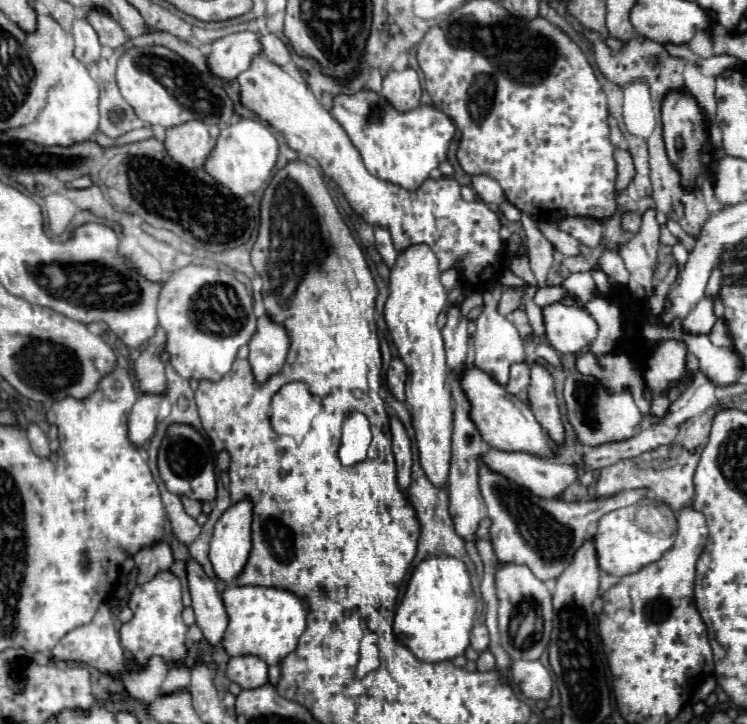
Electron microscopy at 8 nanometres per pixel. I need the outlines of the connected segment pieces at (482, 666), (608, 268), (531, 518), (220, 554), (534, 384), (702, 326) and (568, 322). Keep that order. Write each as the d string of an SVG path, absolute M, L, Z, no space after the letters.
M482 651L476 661L478 671L492 671L494 669L494 655L490 651Z
M604 251L602 253L602 257L600 257L600 267L602 267L602 271L608 275L608 277L612 277L616 283L620 283L620 285L626 285L628 283L628 269L624 267L624 261L620 259L620 255L618 253L614 253L614 251Z
M480 465L480 491L490 517L490 541L496 559L500 563L526 565L540 581L558 579L562 575L582 543L596 533L596 523L604 513L634 505L648 493L644 489L622 491L604 501L540 499L528 489L490 471L486 465Z
M242 499L224 511L214 527L214 537L210 543L210 561L220 579L226 583L234 581L250 555L252 523L252 503Z
M530 363L528 399L530 399L530 409L536 415L536 421L544 427L544 431L554 443L562 445L564 425L558 409L558 399L554 393L554 377L540 363Z
M704 297L684 319L684 329L690 333L710 333L714 321L714 297Z
M564 303L542 307L542 319L548 343L560 353L578 353L588 349L598 331L596 321L588 313Z

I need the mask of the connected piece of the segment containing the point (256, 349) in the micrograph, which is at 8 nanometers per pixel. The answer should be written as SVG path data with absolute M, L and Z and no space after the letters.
M262 315L258 319L256 335L252 335L248 343L248 361L254 373L254 381L258 385L266 383L272 375L280 373L288 355L288 347L290 341L284 327L272 323L266 315Z

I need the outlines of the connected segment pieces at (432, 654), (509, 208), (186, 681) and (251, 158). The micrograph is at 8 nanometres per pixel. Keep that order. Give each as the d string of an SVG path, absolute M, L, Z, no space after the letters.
M428 557L420 561L408 581L406 593L396 609L394 617L394 631L396 639L406 645L418 659L428 663L438 663L446 659L454 659L458 655L464 655L464 649L470 645L470 631L474 625L476 615L476 597L472 593L470 575L460 559L448 559L448 557Z
M507 200L499 206L499 211L510 221L519 221L521 218L521 211Z
M180 663L180 665L170 667L168 677L162 685L162 691L164 693L174 693L174 691L180 691L180 689L186 689L188 685L190 685L190 669Z
M240 119L238 123L220 131L220 139L216 139L216 151L208 155L208 163L204 163L204 171L212 175L222 187L228 187L232 195L244 197L248 193L258 191L270 177L278 157L278 141L272 129L258 119Z

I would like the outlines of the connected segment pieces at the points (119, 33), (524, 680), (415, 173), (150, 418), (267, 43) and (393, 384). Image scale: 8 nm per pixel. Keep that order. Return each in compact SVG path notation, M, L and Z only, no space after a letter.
M88 11L86 19L88 19L88 23L92 23L102 45L120 47L126 43L126 33L120 27L120 23L116 23L116 19L112 19L112 15L104 15L104 11Z
M512 661L512 681L528 699L548 699L552 693L552 679L540 661Z
M372 91L338 95L334 99L332 115L348 133L372 175L410 191L420 187L428 179L430 171L438 167L438 163L446 161L448 143L456 131L454 123L434 107L420 105L414 111L398 113L384 97Z
M144 393L138 395L138 401L134 403L132 413L128 417L128 433L132 443L144 445L150 441L162 401L164 395L144 395Z
M264 35L260 37L260 45L264 47L264 57L274 61L276 65L290 63L290 49L276 37L276 35Z
M392 359L390 369L386 373L386 383L390 393L398 399L404 401L404 385L406 385L406 367L400 359Z

